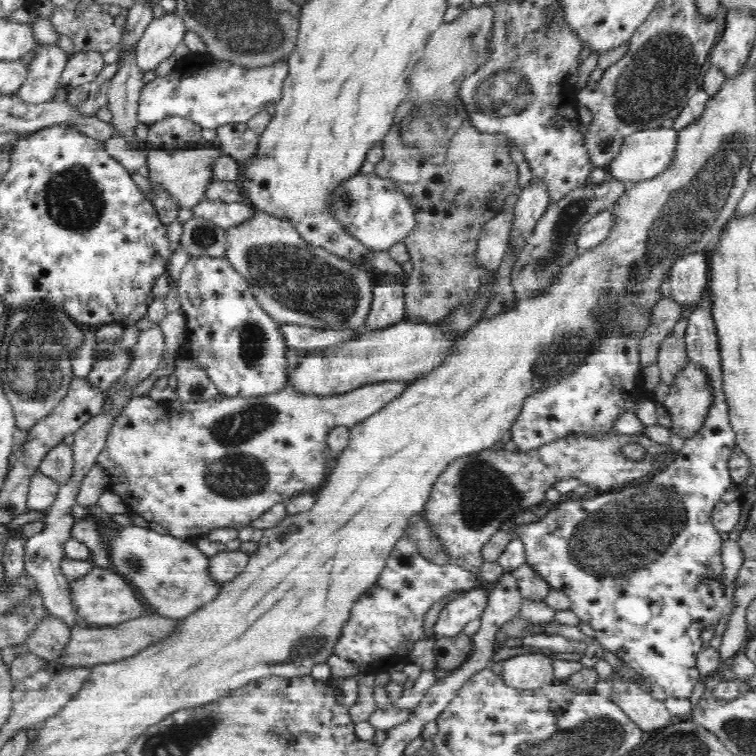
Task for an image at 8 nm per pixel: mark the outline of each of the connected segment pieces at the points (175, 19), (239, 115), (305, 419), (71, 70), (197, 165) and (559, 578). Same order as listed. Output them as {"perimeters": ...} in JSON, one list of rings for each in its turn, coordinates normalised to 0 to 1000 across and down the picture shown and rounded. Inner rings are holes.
{"perimeters":[[[[233,16],[204,25],[179,66],[183,87],[190,97],[205,91],[220,77],[229,74],[231,63],[242,56],[247,42],[247,32]]],[[[291,79],[286,85],[265,90],[265,95],[259,95],[259,101],[238,101],[238,106],[235,106],[235,103],[230,103],[230,98],[229,94],[221,101],[206,102],[205,106],[196,108],[188,116],[184,139],[181,140],[181,157],[185,161],[198,167],[221,153],[235,152],[251,157],[267,169],[278,171],[287,171],[296,164],[327,163],[333,153],[352,146],[357,138],[369,135],[382,91],[376,79],[368,79],[354,87],[345,89],[321,89],[312,83]]],[[[532,501],[511,504],[507,508],[497,507],[497,511],[481,509],[479,513],[471,515],[471,521],[460,521],[460,526],[434,526],[434,532],[423,532],[423,526],[392,526],[392,521],[370,521],[370,519],[356,521],[352,525],[303,525],[290,519],[283,526],[274,530],[243,532],[231,526],[222,537],[209,537],[194,522],[179,524],[161,540],[159,550],[153,550],[153,558],[146,566],[146,574],[140,579],[138,595],[128,603],[127,615],[135,616],[138,622],[143,623],[143,632],[147,634],[143,648],[161,660],[165,672],[184,680],[196,692],[204,690],[220,698],[228,710],[235,709],[237,713],[254,709],[257,712],[265,706],[275,706],[275,701],[283,701],[283,698],[331,697],[333,689],[356,676],[364,667],[380,663],[392,652],[418,649],[430,638],[434,630],[434,608],[429,604],[429,598],[431,598],[434,571],[439,566],[443,563],[467,565],[479,558],[483,553],[505,542],[519,528],[534,521],[542,508],[545,504]]],[[[103,69],[91,73],[81,99],[79,115],[93,122],[108,111],[116,111],[135,95],[138,86],[136,71],[132,69]]],[[[267,189],[259,196],[251,198],[201,198],[196,201],[196,225],[198,225],[198,235],[204,241],[209,241],[217,251],[209,254],[220,254],[224,262],[231,267],[234,278],[239,275],[258,274],[269,265],[272,265],[272,246],[280,238],[280,217],[295,205],[286,189]]],[[[938,381],[929,389],[929,394],[923,396],[921,405],[906,413],[909,418],[909,435],[906,439],[906,462],[909,463],[911,476],[915,481],[926,487],[931,492],[933,503],[938,508],[938,519],[940,519],[942,533],[937,540],[937,548],[933,549],[931,561],[926,569],[915,577],[906,581],[901,595],[889,603],[882,615],[864,631],[852,632],[849,638],[839,639],[828,643],[828,647],[820,648],[812,653],[780,653],[771,659],[746,659],[741,665],[729,667],[729,675],[713,687],[712,690],[701,690],[690,696],[673,694],[671,698],[675,704],[680,704],[685,713],[690,716],[696,728],[696,743],[701,753],[720,767],[730,780],[746,783],[755,795],[755,807],[765,815],[769,823],[780,827],[788,835],[787,847],[792,849],[799,860],[811,862],[829,881],[837,884],[841,889],[847,889],[856,902],[865,902],[870,907],[876,907],[882,921],[893,921],[894,923],[913,923],[918,915],[918,907],[929,901],[926,888],[922,882],[922,865],[929,860],[929,847],[926,839],[934,828],[947,825],[952,820],[952,807],[958,802],[966,802],[967,796],[958,794],[958,783],[952,780],[952,770],[955,770],[955,738],[952,738],[952,722],[955,722],[955,712],[950,709],[947,698],[943,696],[940,683],[946,677],[955,655],[966,647],[970,647],[971,638],[967,634],[967,620],[963,616],[967,601],[974,590],[974,573],[967,565],[964,557],[964,540],[962,536],[960,520],[956,516],[956,495],[955,480],[952,474],[951,452],[947,444],[947,430],[942,421],[942,399]]]]}

